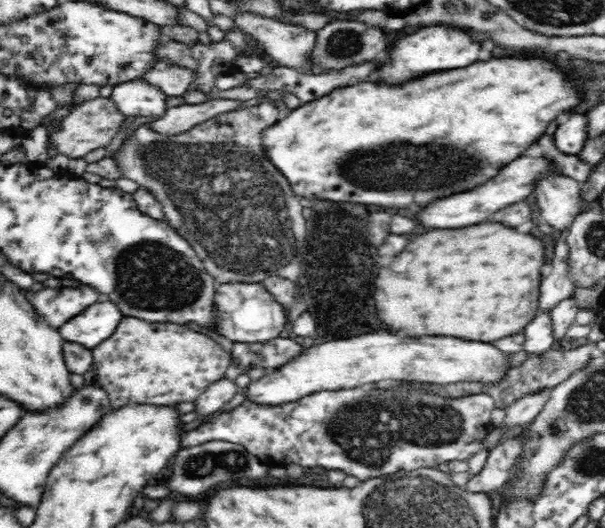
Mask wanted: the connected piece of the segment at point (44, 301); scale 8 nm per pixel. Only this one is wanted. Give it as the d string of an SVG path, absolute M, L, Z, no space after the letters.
M79 284L75 288L61 288L61 290L49 288L41 292L23 290L23 294L33 304L37 314L53 328L63 326L67 318L81 314L87 306L99 300L99 294L95 294L95 288L87 284Z

